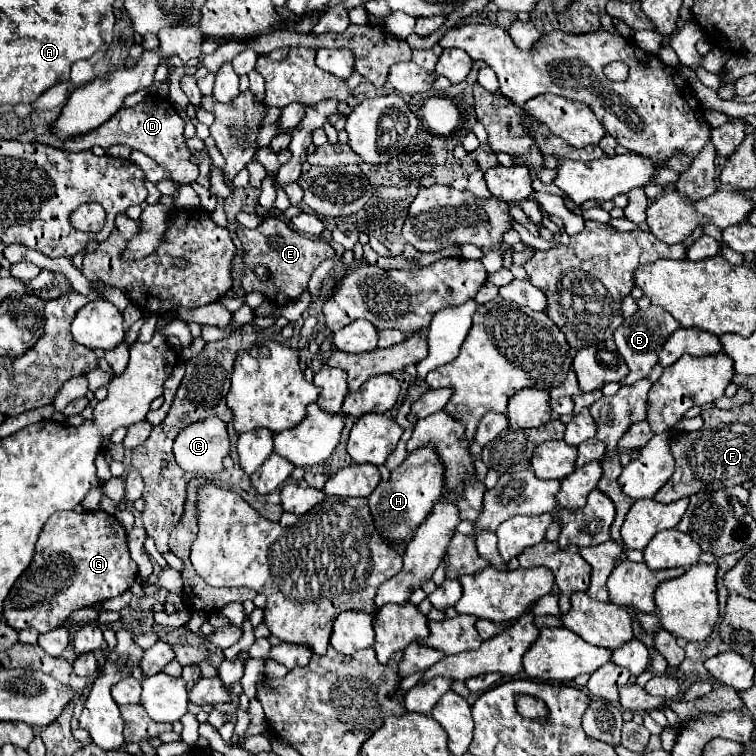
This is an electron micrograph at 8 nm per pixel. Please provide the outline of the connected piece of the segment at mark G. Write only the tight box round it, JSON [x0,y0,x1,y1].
[3,511,137,633]

